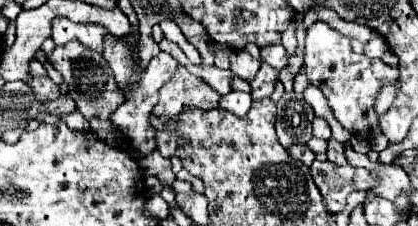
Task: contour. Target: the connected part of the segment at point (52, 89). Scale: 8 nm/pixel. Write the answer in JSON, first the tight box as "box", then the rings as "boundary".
{"box":[30,77,60,101],"boundary":[[[34,77],[30,81],[30,87],[32,87],[32,93],[36,95],[38,101],[52,101],[52,99],[60,97],[58,85],[50,77]]]}

